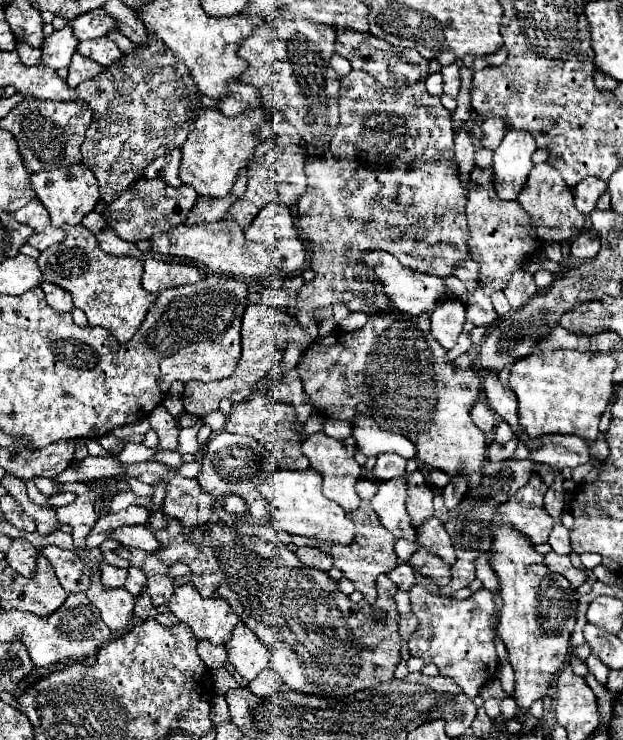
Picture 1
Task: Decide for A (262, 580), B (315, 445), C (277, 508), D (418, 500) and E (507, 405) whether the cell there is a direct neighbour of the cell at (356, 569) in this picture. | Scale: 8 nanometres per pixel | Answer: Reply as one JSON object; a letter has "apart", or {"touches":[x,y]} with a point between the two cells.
{"A":{"touches":[376,589]},"B":{"touches":[355,483]},"C":{"touches":[348,542]},"D":"apart","E":"apart"}

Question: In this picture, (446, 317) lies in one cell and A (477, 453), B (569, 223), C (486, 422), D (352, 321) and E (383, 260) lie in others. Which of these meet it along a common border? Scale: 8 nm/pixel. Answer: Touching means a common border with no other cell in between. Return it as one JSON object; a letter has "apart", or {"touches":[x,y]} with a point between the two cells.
{"A":{"touches":[434,337]},"B":"apart","C":"apart","D":"apart","E":{"touches":[436,303]}}

